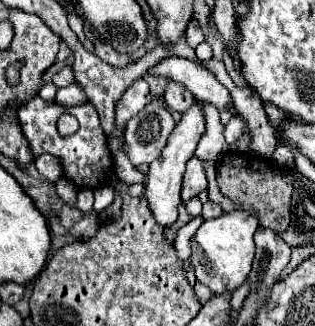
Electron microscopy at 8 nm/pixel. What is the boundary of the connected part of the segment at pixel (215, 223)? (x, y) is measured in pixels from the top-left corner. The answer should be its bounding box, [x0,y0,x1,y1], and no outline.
[192,209,258,293]

